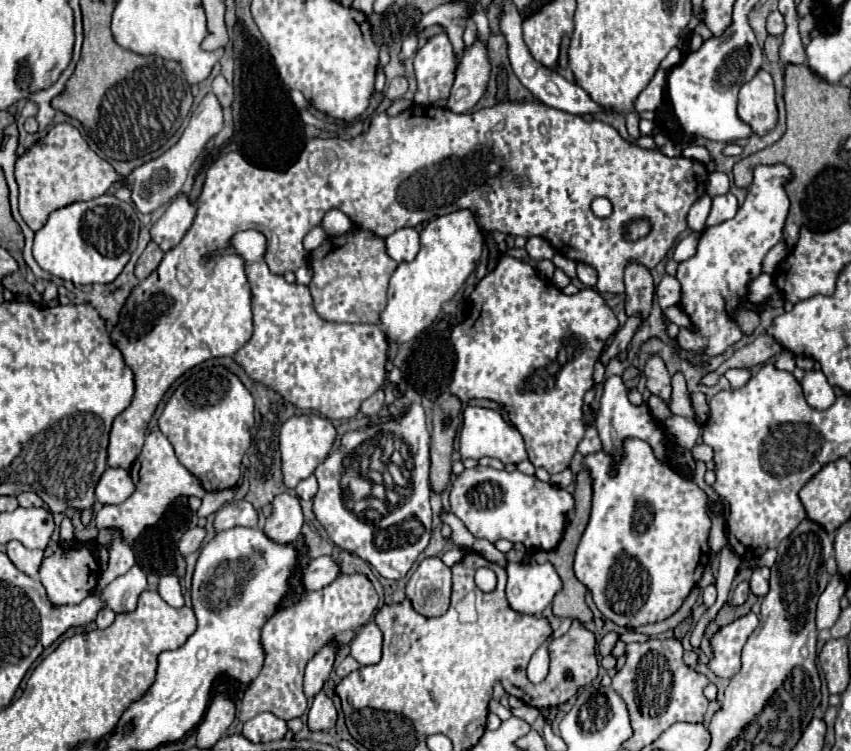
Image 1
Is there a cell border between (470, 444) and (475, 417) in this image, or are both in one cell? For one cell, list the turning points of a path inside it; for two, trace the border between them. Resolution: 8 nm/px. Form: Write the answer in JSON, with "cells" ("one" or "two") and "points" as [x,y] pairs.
{"cells":"one","points":[[474,431]]}

